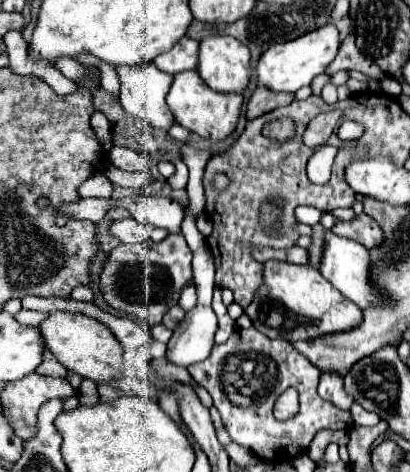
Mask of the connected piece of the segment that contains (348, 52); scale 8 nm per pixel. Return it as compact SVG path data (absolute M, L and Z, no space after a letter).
M352 33L340 45L336 59L326 67L324 73L332 75L332 73L336 73L340 69L356 69L356 71L360 71L360 73L364 73L368 77L374 77L374 79L382 79L384 77L382 71L378 71L378 67L374 67L374 63L370 63L368 59L362 59L362 53L354 45L354 35Z

